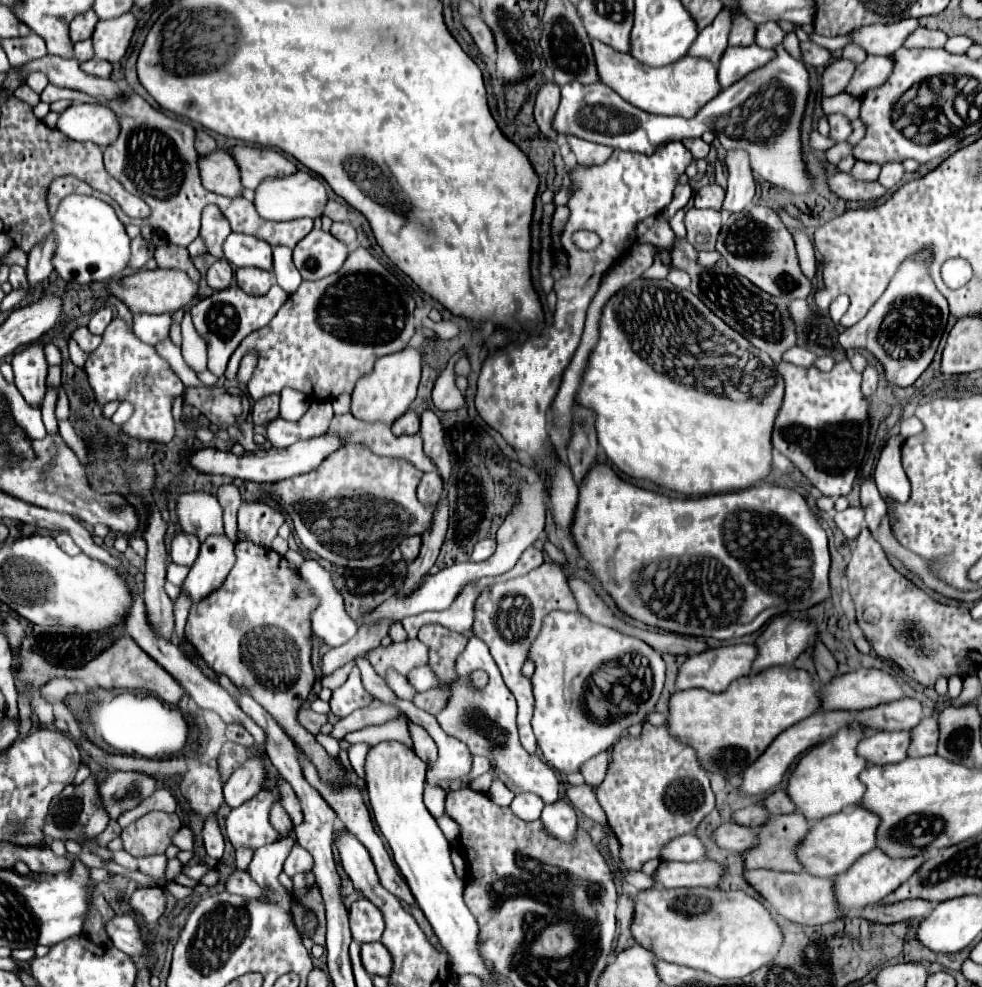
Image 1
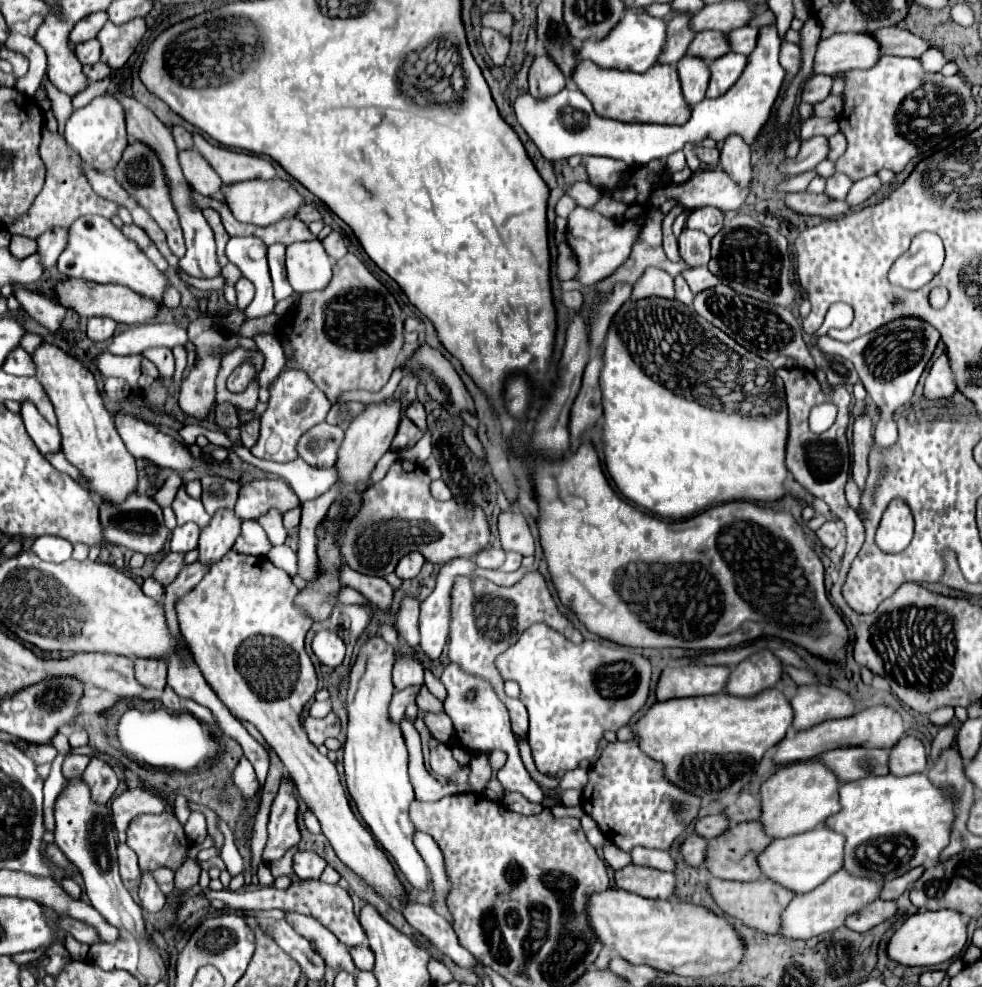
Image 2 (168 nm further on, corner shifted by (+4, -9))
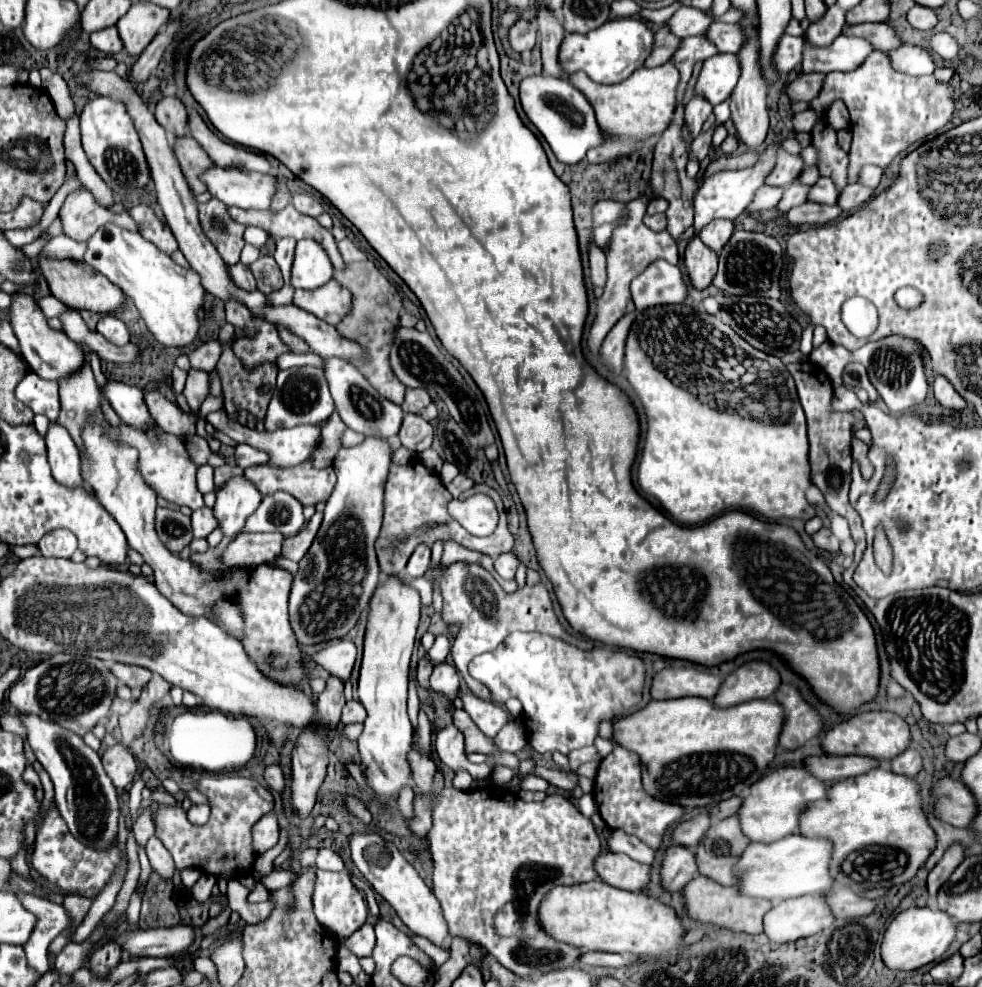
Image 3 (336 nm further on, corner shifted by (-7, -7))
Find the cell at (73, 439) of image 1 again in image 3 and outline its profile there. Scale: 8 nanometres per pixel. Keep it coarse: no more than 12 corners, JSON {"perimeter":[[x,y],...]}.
{"perimeter":[[26,374],[16,398],[54,422],[60,414],[58,382]]}

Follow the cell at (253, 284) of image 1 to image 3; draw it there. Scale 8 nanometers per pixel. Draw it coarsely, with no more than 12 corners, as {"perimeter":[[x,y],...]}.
{"perimeter":[[242,262],[228,266],[232,282],[238,288],[256,288],[250,268]]}

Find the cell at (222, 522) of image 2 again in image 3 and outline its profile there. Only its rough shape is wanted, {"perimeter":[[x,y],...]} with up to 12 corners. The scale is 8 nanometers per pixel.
{"perimeter":[[244,476],[216,490],[214,516],[224,536],[242,530],[262,494]]}

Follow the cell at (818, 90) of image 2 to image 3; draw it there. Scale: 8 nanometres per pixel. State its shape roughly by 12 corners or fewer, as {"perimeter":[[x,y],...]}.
{"perimeter":[[800,74],[786,86],[790,100],[810,102],[824,76]]}

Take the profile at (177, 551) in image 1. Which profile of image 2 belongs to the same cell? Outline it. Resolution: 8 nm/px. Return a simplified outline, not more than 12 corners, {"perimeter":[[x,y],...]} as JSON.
{"perimeter":[[177,526],[171,552],[187,554],[197,548],[199,528]]}

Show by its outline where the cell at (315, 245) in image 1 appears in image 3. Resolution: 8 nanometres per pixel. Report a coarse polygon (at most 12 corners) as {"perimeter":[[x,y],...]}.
{"perimeter":[[298,240],[290,272],[294,288],[314,290],[332,264],[314,240]]}

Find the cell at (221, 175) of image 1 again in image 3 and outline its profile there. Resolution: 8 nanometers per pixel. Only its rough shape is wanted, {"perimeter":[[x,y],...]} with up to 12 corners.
{"perimeter":[[190,136],[174,138],[174,154],[194,194],[206,192],[198,174],[212,166]]}

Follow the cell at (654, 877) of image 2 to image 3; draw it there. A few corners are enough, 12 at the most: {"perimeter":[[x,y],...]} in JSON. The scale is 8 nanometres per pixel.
{"perimeter":[[602,852],[598,878],[628,892],[642,892],[650,866],[626,854]]}

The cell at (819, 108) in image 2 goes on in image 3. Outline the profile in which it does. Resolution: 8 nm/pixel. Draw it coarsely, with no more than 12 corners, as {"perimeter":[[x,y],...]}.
{"perimeter":[[804,110],[792,116],[796,132],[810,132],[818,114]]}

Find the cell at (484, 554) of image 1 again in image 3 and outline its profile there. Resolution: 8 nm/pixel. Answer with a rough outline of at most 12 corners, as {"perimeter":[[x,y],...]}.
{"perimeter":[[512,552],[494,560],[496,572],[504,580],[514,578],[518,564]]}

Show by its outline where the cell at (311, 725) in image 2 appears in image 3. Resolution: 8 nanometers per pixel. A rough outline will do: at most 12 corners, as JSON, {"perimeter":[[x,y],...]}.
{"perimeter":[[348,700],[342,722],[366,720],[366,710],[358,700]]}

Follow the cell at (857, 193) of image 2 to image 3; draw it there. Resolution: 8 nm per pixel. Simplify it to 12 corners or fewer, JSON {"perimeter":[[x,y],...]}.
{"perimeter":[[848,184],[836,204],[844,212],[854,210],[870,198],[872,188]]}

